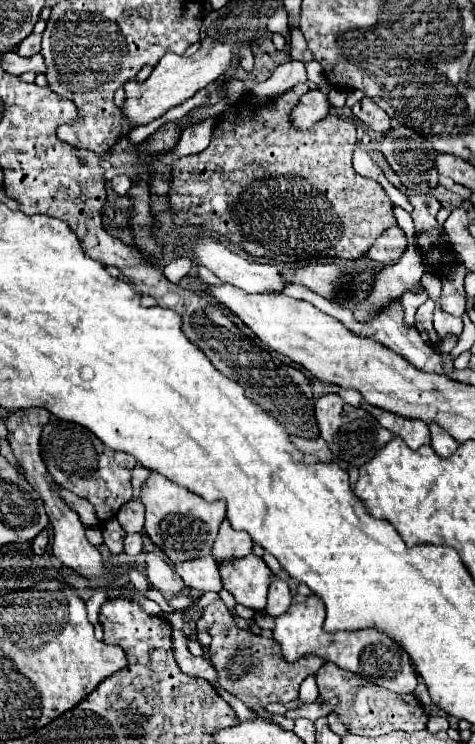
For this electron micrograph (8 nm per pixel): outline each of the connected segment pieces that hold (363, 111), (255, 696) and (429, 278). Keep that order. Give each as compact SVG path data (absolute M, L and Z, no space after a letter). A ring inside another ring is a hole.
M362 98L358 104L354 104L352 114L362 120L370 130L374 132L386 132L392 126L392 120L388 118L388 114L384 110L380 110L370 98Z
M216 600L214 606L204 608L202 618L198 620L198 632L208 632L212 636L210 662L218 670L218 684L256 712L272 702L286 704L290 700L296 700L302 680L308 674L318 672L324 664L324 660L316 656L304 656L296 662L286 662L278 642L240 630L222 600ZM226 626L230 626L230 630L226 630Z
M424 274L424 278L422 278L422 286L426 288L426 292L428 292L428 296L434 300L434 302L438 302L438 294L442 292L442 286L440 286L440 278L438 278L438 274Z

